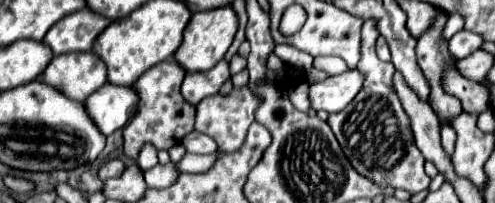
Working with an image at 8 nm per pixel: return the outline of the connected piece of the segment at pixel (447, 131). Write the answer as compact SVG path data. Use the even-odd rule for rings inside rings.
M442 125L442 147L444 151L448 151L448 155L452 155L454 151L454 141L456 141L456 133L452 125Z

